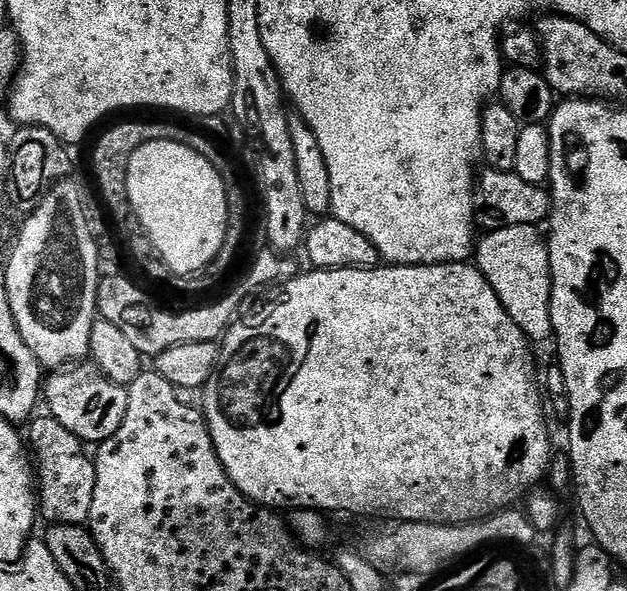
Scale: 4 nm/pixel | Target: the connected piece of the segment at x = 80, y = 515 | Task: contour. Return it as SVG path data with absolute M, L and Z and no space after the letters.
M52 416L44 417L34 417L27 426L27 446L35 467L35 493L40 517L55 526L85 526L91 512L91 500L95 500L96 461L83 456L83 442L67 432L59 420Z

